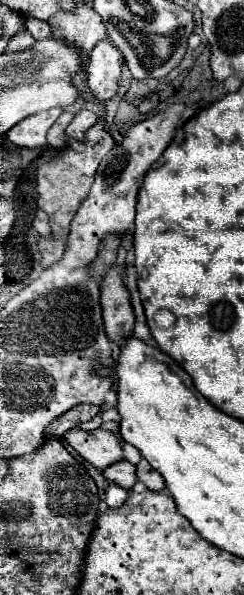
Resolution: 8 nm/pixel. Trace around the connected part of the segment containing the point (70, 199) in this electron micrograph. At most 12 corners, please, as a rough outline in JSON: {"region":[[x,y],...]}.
{"region":[[96,123],[86,141],[36,173],[38,207],[52,241],[42,265],[60,261],[70,221],[114,139]]}

